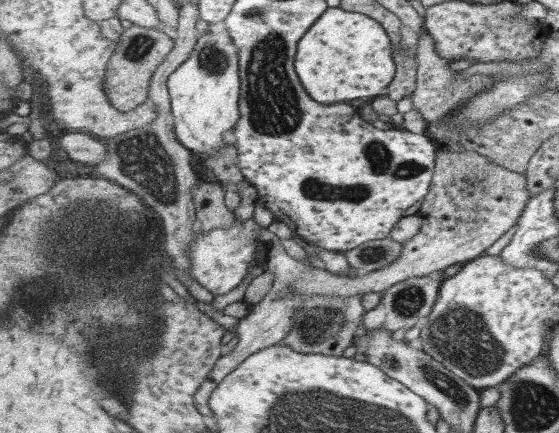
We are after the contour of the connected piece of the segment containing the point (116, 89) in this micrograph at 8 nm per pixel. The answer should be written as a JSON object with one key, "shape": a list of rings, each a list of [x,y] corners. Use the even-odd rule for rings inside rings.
{"shape":[[[133,24],[122,34],[117,42],[118,49],[114,51],[114,57],[110,59],[107,69],[106,89],[108,97],[114,107],[122,113],[130,113],[150,100],[150,81],[161,63],[174,49],[174,39],[170,39],[160,29],[146,28]]]}

